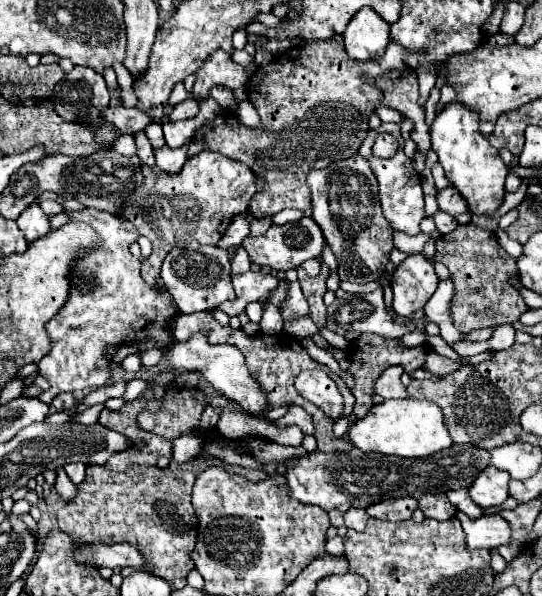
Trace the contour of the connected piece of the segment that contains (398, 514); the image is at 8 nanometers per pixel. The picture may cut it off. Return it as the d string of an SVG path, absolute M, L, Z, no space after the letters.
M406 497L406 499L390 499L390 501L370 505L368 513L370 517L378 517L386 521L406 521L412 517L414 509L418 509L418 501Z

